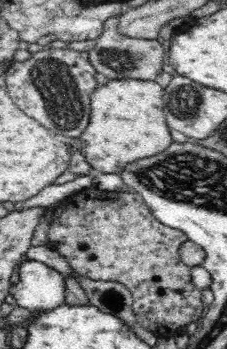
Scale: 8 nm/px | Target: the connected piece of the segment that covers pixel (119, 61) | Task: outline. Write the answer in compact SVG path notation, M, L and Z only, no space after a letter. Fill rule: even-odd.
M111 16L103 22L101 36L96 40L92 50L87 52L89 63L95 67L95 72L107 78L137 78L139 80L155 80L157 72L165 68L165 50L157 39L145 40L129 38L117 31L119 16Z

